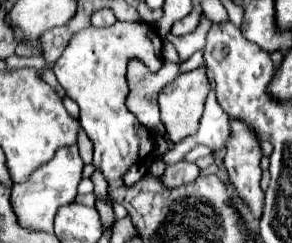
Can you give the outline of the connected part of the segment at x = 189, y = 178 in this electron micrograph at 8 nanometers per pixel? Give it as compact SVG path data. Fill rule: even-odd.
M181 160L181 162L169 164L165 168L163 182L165 182L165 186L173 188L173 186L181 186L181 184L193 182L195 178L199 178L199 174L201 174L201 168L197 164L191 164L187 160Z

